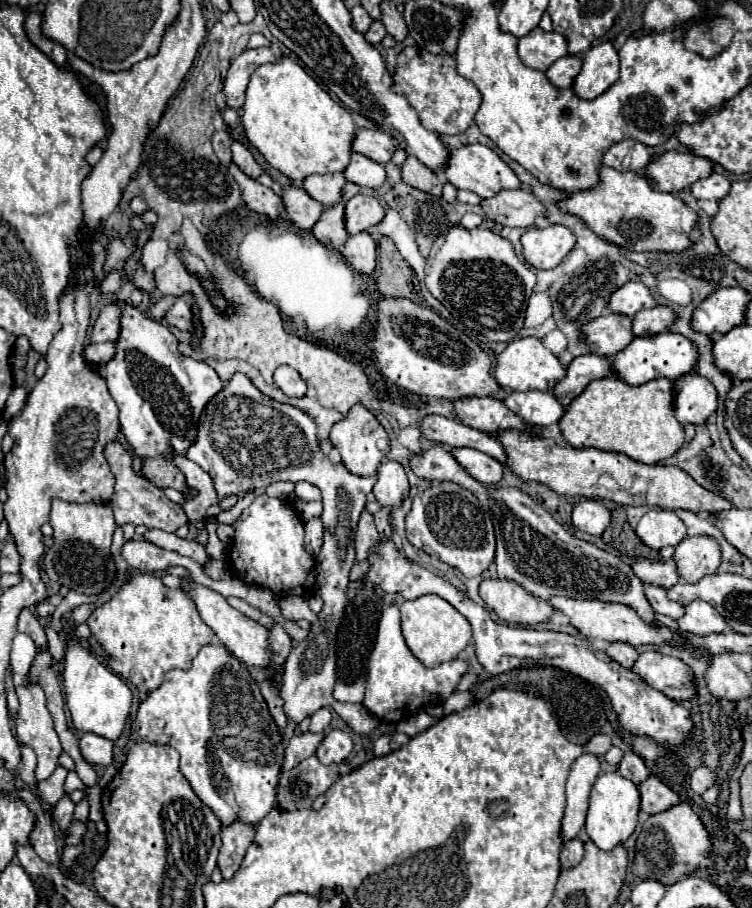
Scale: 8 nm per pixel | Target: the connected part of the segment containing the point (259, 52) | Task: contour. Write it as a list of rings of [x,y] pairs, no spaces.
[[[260,47],[260,49],[246,49],[240,57],[236,57],[230,63],[224,77],[224,89],[222,89],[226,95],[228,107],[240,109],[244,105],[244,89],[248,85],[252,71],[270,61],[276,61],[276,55],[268,47]]]

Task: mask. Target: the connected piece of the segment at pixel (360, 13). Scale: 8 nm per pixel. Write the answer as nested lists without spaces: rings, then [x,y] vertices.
[[[354,5],[354,7],[350,9],[350,15],[352,15],[352,27],[356,27],[356,31],[360,31],[360,33],[368,31],[372,19],[370,19],[370,15],[364,11],[362,5]]]

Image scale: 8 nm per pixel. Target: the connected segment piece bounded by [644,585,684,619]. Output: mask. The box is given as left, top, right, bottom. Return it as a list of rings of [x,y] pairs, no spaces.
[[[648,585],[644,589],[644,593],[646,593],[646,599],[650,601],[654,613],[662,613],[662,615],[668,615],[672,619],[680,619],[680,615],[684,615],[684,605],[680,605],[676,601],[670,601],[666,597],[666,589]]]

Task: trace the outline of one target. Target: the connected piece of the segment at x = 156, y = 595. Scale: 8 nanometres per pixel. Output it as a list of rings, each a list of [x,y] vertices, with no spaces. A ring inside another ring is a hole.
[[[134,573],[134,575],[130,575],[110,601],[98,605],[90,613],[86,623],[92,631],[92,637],[106,651],[110,669],[116,675],[120,675],[122,679],[134,683],[144,693],[160,687],[166,671],[170,671],[174,667],[188,669],[192,665],[192,659],[200,651],[200,647],[212,643],[212,639],[214,639],[214,631],[200,619],[196,605],[192,603],[188,593],[184,593],[182,589],[166,587],[162,583],[162,579],[154,573]]]

